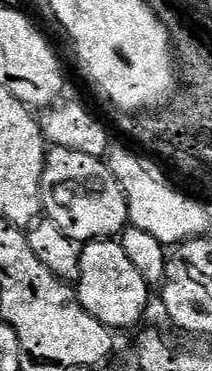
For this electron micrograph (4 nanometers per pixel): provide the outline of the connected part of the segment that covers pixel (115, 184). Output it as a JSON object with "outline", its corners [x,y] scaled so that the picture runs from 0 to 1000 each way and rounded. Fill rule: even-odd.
{"outline":[[[241,396],[217,410],[203,442],[203,488],[193,523],[217,566],[241,566],[236,598],[269,604],[283,617],[377,660],[406,660],[439,644],[514,644],[561,639],[604,609],[613,555],[599,526],[561,493],[557,477],[524,461],[486,429],[439,423],[420,412],[382,412],[302,396]]]}

